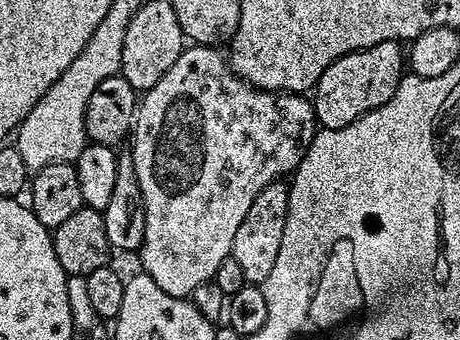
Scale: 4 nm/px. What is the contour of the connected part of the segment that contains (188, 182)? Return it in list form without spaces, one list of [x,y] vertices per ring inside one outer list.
[[[192,44],[184,48],[177,63],[173,63],[173,67],[169,67],[169,71],[161,75],[161,79],[152,89],[142,94],[135,110],[133,132],[129,137],[129,151],[133,155],[133,167],[137,171],[137,183],[141,183],[141,195],[145,199],[145,239],[143,246],[137,250],[137,257],[143,260],[142,272],[149,274],[153,283],[161,287],[161,291],[184,299],[190,298],[194,289],[195,292],[202,290],[203,286],[214,278],[217,267],[221,267],[221,263],[231,256],[233,235],[237,235],[237,227],[241,227],[245,215],[249,215],[249,207],[253,207],[253,199],[257,199],[257,195],[265,191],[269,183],[294,174],[295,168],[301,163],[304,149],[313,143],[317,132],[315,106],[306,96],[298,93],[276,95],[266,93],[264,89],[253,88],[232,71],[228,58],[224,54],[222,57],[219,52],[218,48],[210,45]]]

